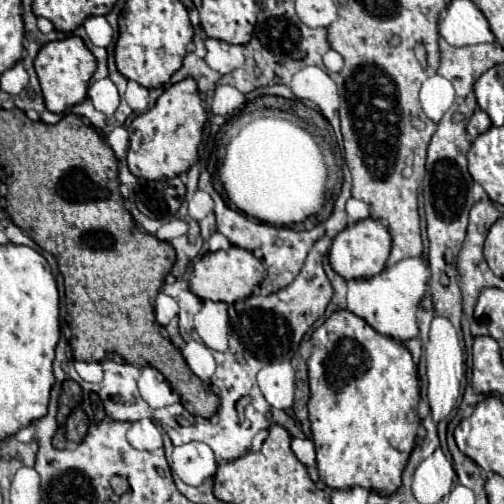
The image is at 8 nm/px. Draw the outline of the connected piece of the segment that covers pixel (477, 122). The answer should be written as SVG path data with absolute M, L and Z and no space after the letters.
M476 109L476 111L474 111L474 115L472 115L472 117L470 117L470 121L468 121L468 135L474 139L474 137L478 137L480 133L488 131L490 127L492 127L490 117L488 117L482 109Z

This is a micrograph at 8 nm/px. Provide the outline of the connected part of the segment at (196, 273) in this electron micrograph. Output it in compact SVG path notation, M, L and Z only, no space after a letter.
M230 247L228 251L214 251L206 253L198 263L192 267L192 277L190 277L190 291L200 297L200 299L210 299L210 301L224 301L224 303L234 303L238 299L250 297L252 289L266 277L266 267L262 261L258 261L252 251L242 249L242 247Z

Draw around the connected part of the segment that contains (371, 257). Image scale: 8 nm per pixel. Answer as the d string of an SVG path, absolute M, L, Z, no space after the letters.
M368 217L368 219L362 219L354 225L342 229L334 237L328 259L330 259L330 265L334 267L334 271L338 275L342 275L344 279L368 279L368 277L378 275L386 267L386 259L390 255L390 245L392 245L390 233L382 225L382 221Z

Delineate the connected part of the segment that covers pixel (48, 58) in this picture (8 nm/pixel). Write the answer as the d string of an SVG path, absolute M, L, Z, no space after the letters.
M70 35L60 41L46 43L40 49L40 53L34 61L34 67L36 67L38 79L40 79L40 87L42 87L42 95L44 95L44 103L48 107L48 111L64 113L70 107L74 107L86 99L90 77L96 71L96 57L90 53L90 49L84 45L84 41L80 37Z

